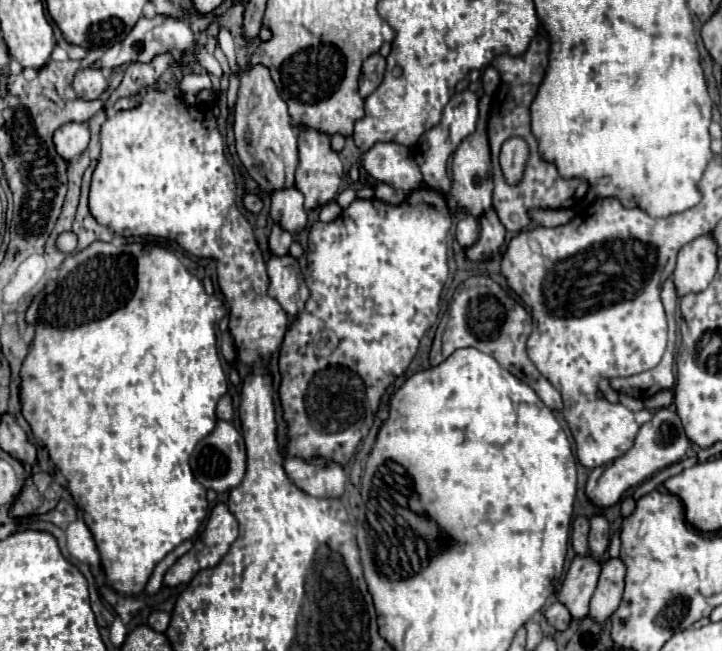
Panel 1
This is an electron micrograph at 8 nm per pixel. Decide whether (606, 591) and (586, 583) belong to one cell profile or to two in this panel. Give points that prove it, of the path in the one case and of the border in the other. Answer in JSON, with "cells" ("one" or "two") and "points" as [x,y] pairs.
{"cells":"two","points":[[588,616],[589,604],[592,595],[594,594],[596,587],[598,586],[598,581],[600,578],[600,573],[602,572],[603,563]]}

